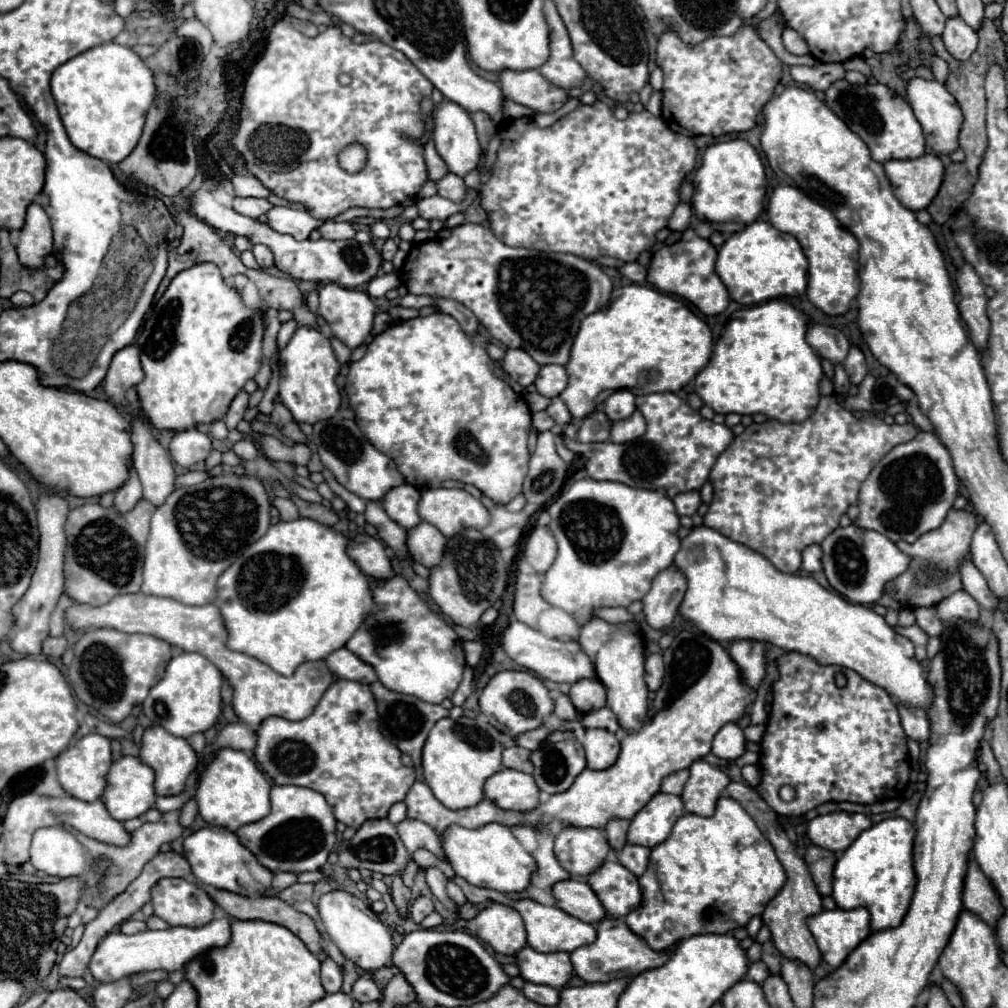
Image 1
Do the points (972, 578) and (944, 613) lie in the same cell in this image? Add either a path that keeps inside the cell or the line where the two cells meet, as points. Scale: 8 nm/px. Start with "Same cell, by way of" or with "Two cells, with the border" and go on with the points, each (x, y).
Two cells, with the border (963, 589), (965, 589), (970, 595), (973, 595), (973, 598), (977, 599), (977, 602), (980, 604), (980, 607), (983, 609), (984, 612)

